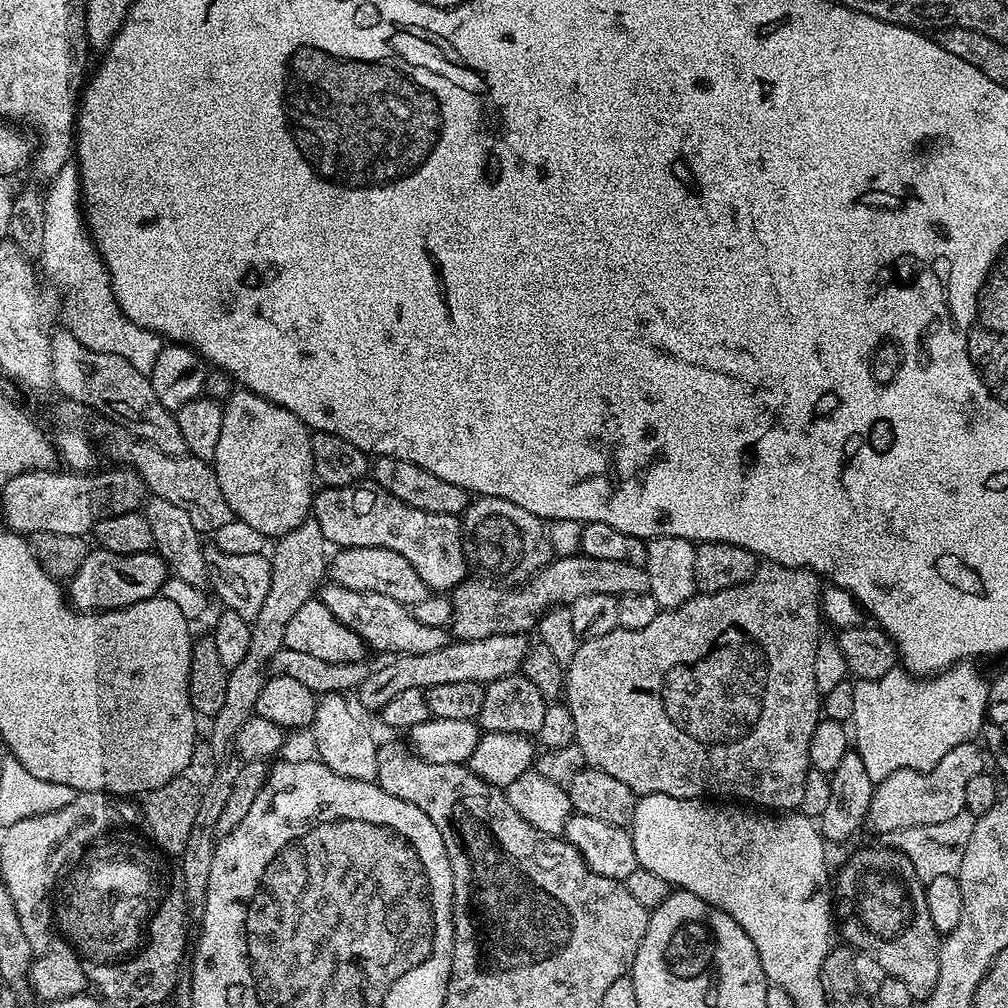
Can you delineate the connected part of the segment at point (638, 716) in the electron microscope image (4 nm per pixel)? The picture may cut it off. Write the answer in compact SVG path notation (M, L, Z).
M764 562L745 584L721 592L700 592L689 598L681 608L661 610L654 622L642 626L642 630L626 630L618 626L610 634L581 640L574 658L570 658L566 665L562 696L570 714L574 714L575 743L582 750L585 765L618 778L618 782L630 786L637 797L670 794L683 800L698 800L733 796L736 799L733 801L760 810L799 809L810 769L810 738L814 738L814 730L822 719L822 697L814 678L815 654L822 639L821 591L821 577L809 568L787 568Z

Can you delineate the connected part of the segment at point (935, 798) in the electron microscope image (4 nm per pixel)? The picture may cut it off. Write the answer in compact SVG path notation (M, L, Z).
M969 742L954 746L942 762L928 772L903 768L890 774L875 785L866 821L876 832L895 834L910 826L930 826L934 822L947 822L954 814L966 809L966 786L986 770L986 752L979 743Z

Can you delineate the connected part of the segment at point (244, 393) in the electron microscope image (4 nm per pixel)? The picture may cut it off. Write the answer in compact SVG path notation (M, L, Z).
M237 387L229 400L223 401L222 435L211 463L222 486L222 495L230 502L233 517L246 526L254 526L266 538L279 538L309 519L314 495L312 474L312 432L290 410L262 398L249 388Z

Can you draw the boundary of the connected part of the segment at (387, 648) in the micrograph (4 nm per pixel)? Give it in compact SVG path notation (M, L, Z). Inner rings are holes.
M328 582L319 589L318 598L326 606L326 610L330 610L330 614L334 614L338 618L338 622L350 626L350 630L354 630L354 634L358 634L358 638L362 638L371 651L373 648L376 652L392 652L388 654L402 656L430 654L430 650L438 650L450 643L448 628L435 628L434 626L426 626L423 622L418 622L413 609L409 605L394 602L394 598L386 598L386 594L370 594L362 590L346 590L346 586L338 586Z

